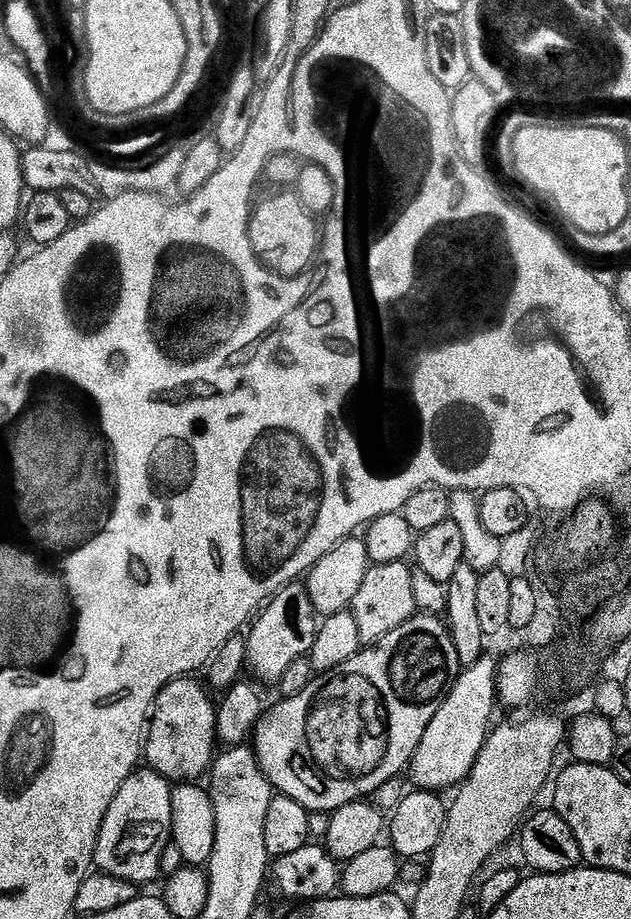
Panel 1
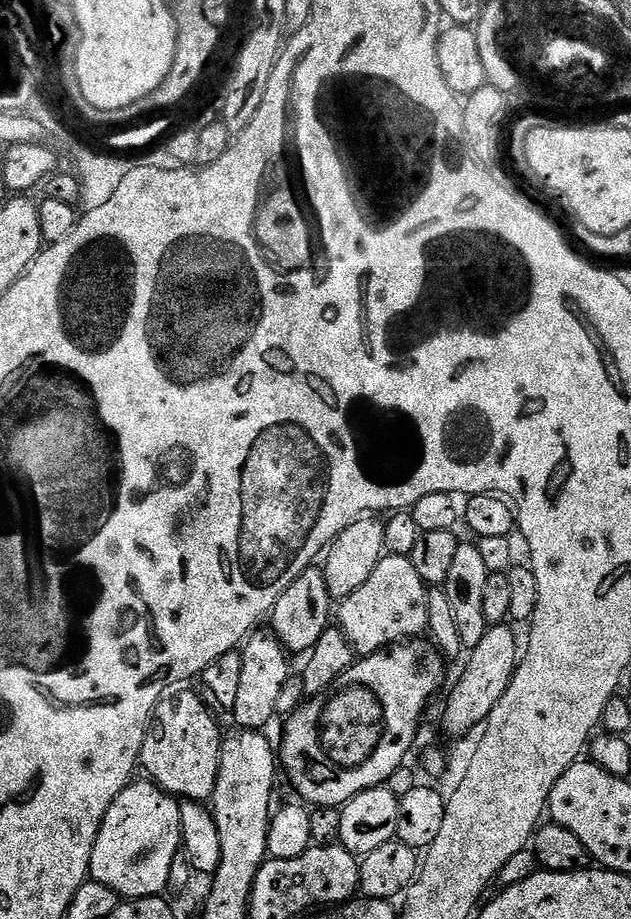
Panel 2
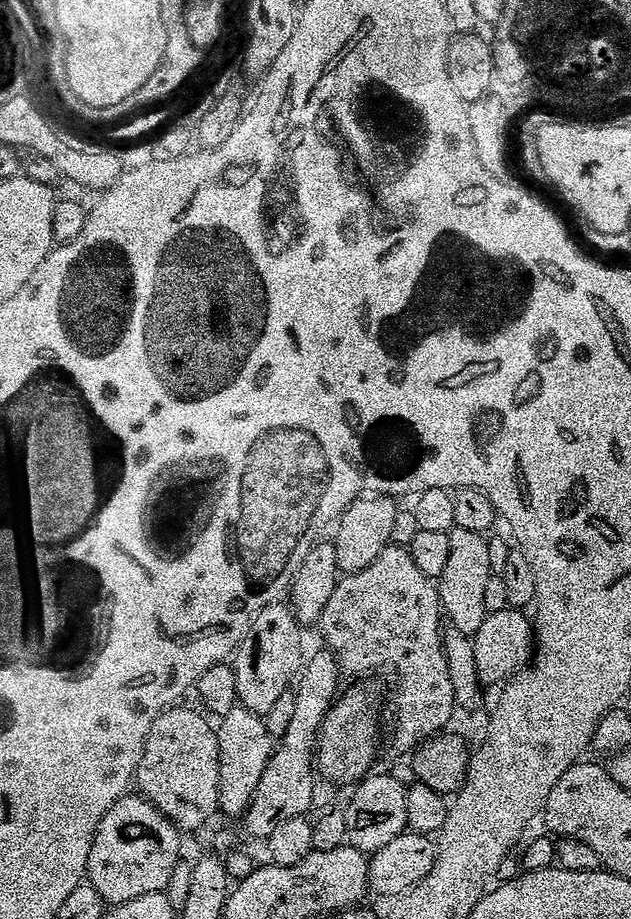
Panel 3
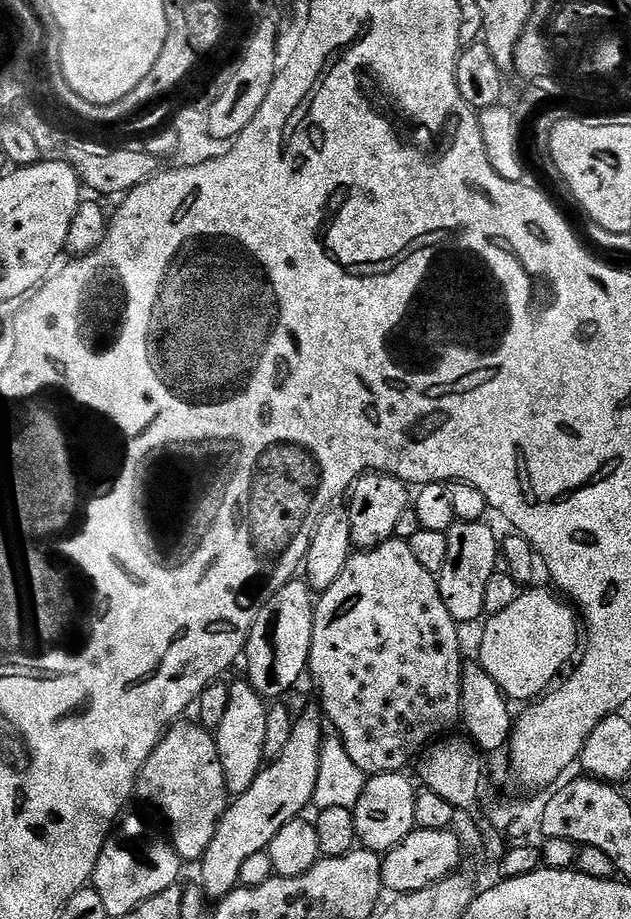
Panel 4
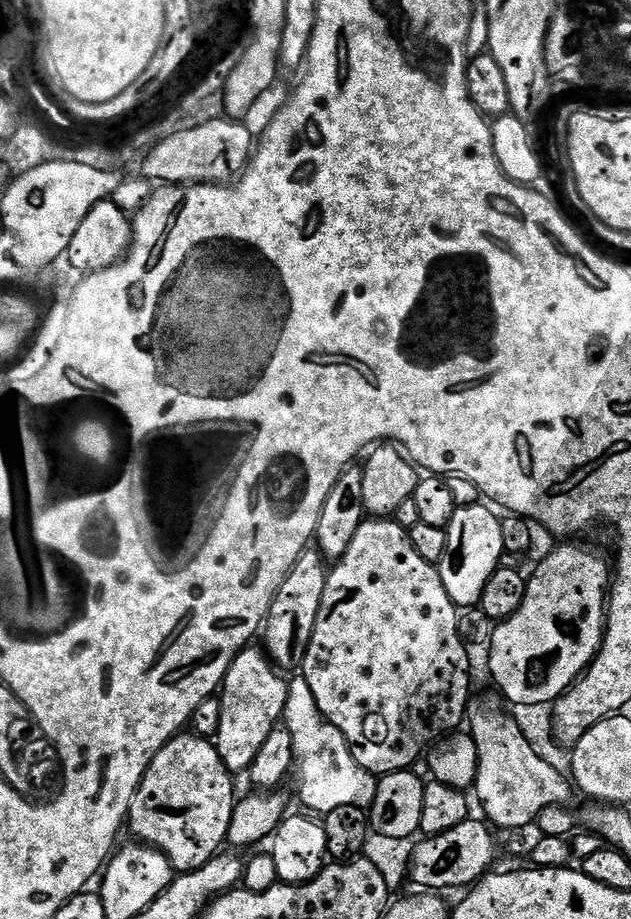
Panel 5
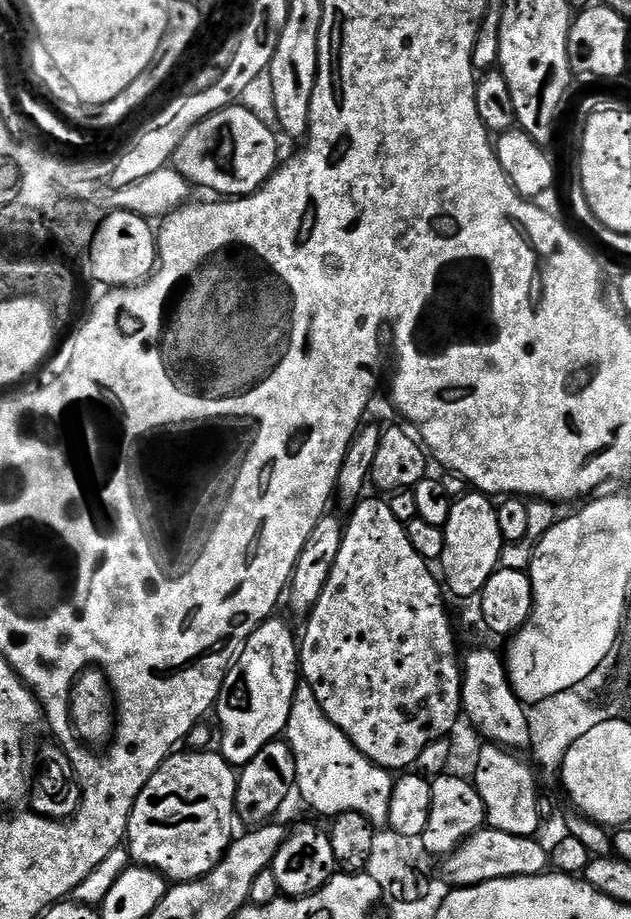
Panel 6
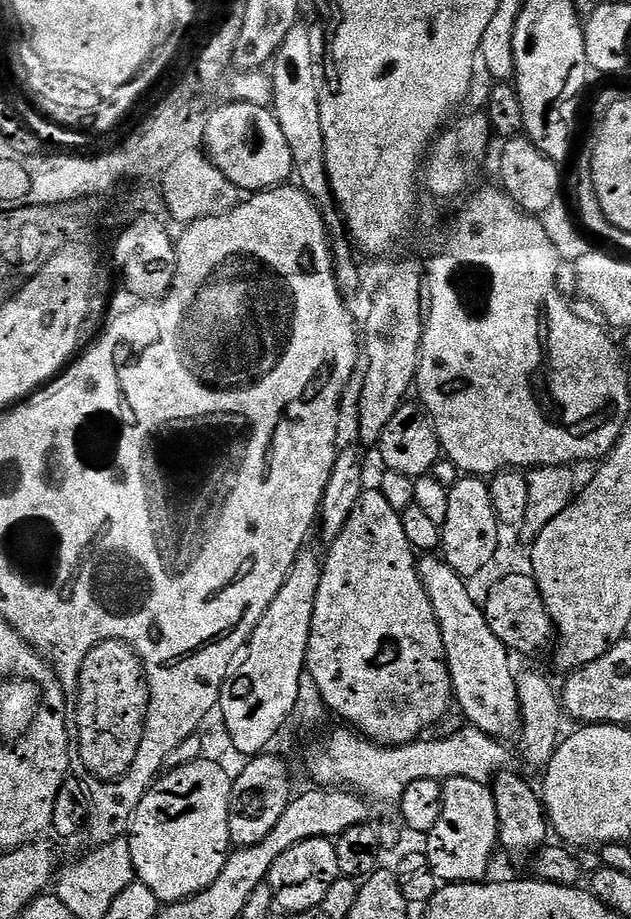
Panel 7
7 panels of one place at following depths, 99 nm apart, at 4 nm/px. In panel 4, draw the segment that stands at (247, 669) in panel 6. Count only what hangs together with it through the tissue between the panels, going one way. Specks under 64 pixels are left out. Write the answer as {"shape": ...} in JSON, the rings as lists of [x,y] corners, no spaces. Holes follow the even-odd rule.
{"shape":[[[240,678],[237,684],[230,687],[230,706],[226,706],[226,714],[222,722],[214,729],[216,749],[222,762],[224,784],[233,797],[241,796],[250,790],[254,778],[258,778],[264,759],[264,743],[266,742],[266,714],[269,705],[265,697],[256,693],[256,687],[248,683],[247,679]]]}

